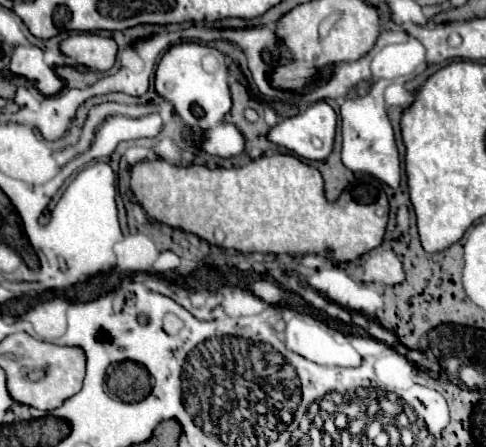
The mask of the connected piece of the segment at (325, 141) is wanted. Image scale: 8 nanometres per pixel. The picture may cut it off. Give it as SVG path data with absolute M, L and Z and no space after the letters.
M326 101L312 103L304 113L282 119L274 129L270 129L268 139L280 147L286 147L288 151L294 151L296 155L312 161L322 161L332 153L334 137L336 137L336 111Z

